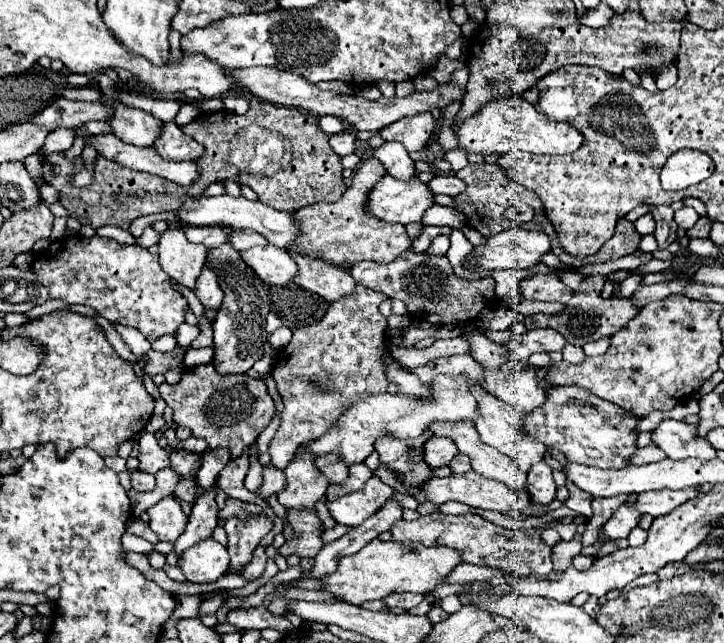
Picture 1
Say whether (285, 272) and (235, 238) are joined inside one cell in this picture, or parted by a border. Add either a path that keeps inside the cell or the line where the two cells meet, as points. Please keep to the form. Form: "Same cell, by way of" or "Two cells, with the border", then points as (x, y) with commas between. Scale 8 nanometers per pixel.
Two cells, with the border (240, 251), (248, 250), (255, 246), (268, 246), (270, 243)

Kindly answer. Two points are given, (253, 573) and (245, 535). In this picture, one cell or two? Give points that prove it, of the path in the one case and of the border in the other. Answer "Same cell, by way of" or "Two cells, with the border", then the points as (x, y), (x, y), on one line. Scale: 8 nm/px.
Two cells, with the border (241, 575), (244, 567), (251, 562), (255, 548), (260, 546)

